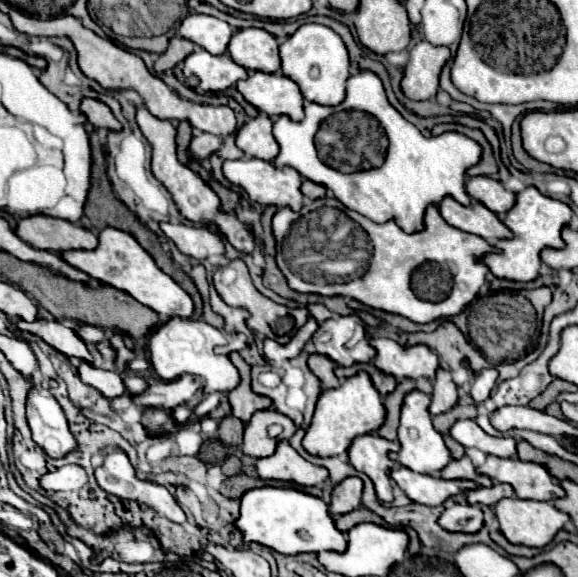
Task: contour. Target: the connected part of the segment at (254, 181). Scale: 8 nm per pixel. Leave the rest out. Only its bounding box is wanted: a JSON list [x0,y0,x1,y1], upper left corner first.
[224,158,302,212]

